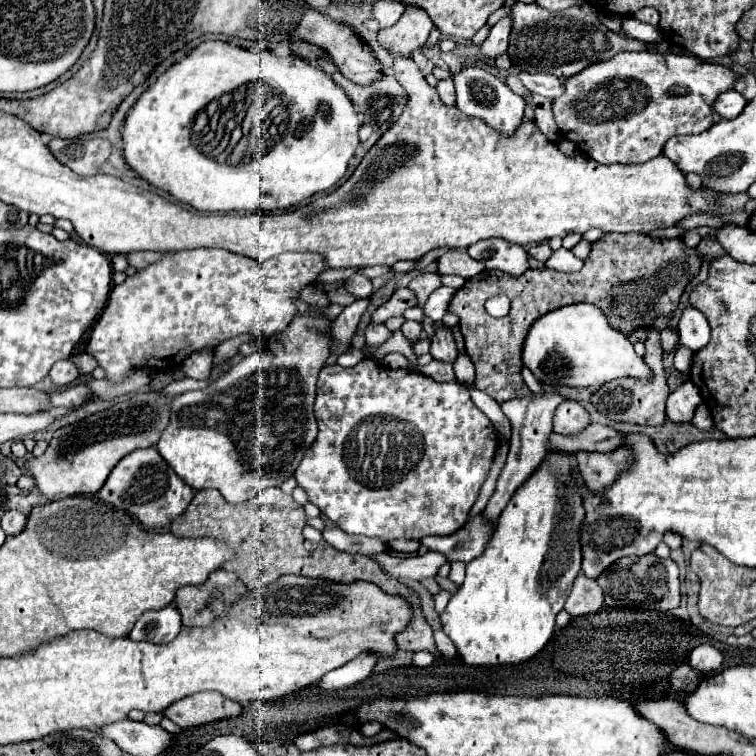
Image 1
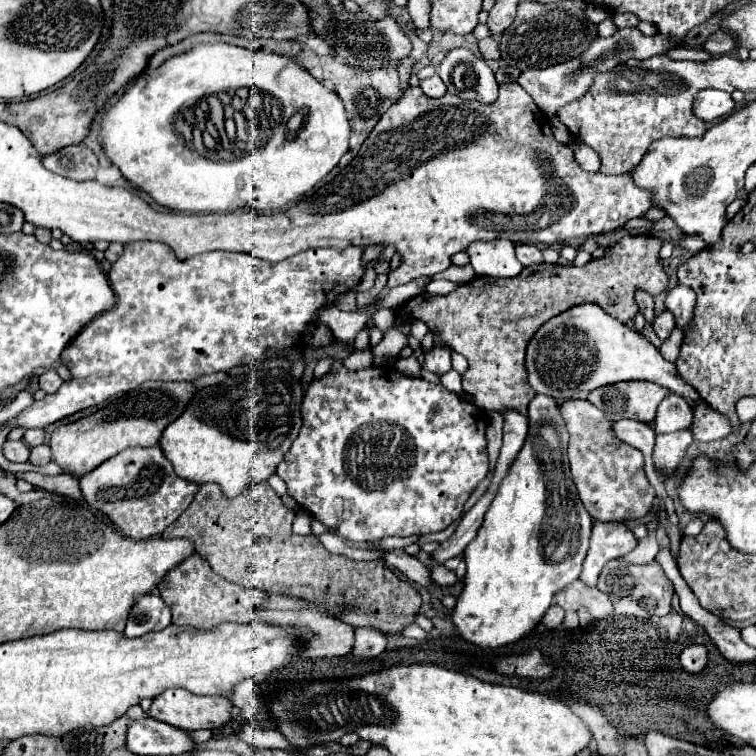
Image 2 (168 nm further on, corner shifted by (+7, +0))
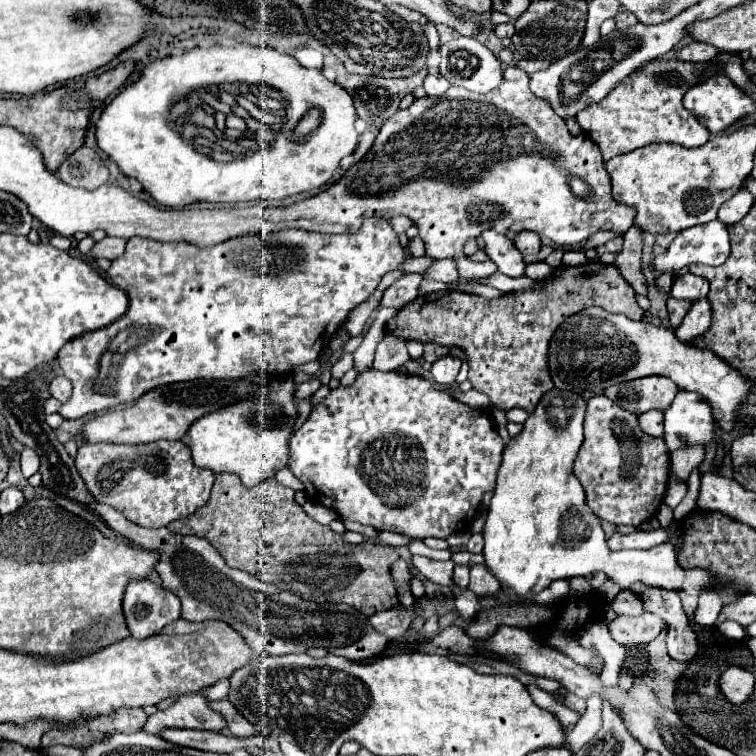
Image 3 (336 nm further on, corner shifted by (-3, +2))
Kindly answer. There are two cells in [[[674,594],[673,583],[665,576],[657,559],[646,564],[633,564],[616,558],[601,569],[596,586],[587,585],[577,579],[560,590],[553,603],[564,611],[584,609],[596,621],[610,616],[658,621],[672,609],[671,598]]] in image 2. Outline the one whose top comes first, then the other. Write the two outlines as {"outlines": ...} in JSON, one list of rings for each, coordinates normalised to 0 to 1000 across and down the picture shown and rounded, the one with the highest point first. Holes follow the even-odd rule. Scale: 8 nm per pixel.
{"outlines":[[[[823,738],[808,739],[795,753],[788,772],[790,779],[804,786],[811,802],[811,815],[829,815],[848,820],[870,821],[889,806],[888,791],[893,786],[890,771],[885,769],[869,739],[854,746],[837,746]]],[[[767,766],[741,780],[733,790],[731,798],[746,808],[772,806],[788,821],[811,815],[812,807],[804,786],[788,775],[774,772]]]]}

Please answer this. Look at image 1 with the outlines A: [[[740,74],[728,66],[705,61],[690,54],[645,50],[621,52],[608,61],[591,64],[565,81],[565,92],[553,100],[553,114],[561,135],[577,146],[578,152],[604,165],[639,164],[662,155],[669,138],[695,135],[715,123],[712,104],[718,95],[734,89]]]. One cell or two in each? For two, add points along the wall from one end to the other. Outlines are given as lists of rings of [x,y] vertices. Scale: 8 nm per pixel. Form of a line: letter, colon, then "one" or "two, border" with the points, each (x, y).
A: one

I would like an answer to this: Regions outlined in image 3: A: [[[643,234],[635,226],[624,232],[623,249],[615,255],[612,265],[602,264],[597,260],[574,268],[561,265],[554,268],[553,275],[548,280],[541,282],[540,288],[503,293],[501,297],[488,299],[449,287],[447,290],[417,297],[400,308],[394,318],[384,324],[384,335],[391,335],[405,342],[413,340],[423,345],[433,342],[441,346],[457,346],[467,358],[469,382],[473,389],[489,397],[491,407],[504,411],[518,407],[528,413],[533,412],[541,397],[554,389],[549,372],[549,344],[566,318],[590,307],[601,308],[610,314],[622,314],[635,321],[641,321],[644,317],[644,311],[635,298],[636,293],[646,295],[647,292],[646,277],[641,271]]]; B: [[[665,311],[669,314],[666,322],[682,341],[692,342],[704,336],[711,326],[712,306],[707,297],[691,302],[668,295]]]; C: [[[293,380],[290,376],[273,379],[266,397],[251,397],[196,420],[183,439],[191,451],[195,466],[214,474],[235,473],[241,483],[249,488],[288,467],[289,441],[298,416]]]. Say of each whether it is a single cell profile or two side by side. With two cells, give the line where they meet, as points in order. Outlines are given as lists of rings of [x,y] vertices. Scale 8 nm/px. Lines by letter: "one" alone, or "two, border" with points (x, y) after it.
A: two, border (611, 265), (618, 270), (635, 293)
B: two, border (692, 302), (682, 321), (674, 329)
C: one

